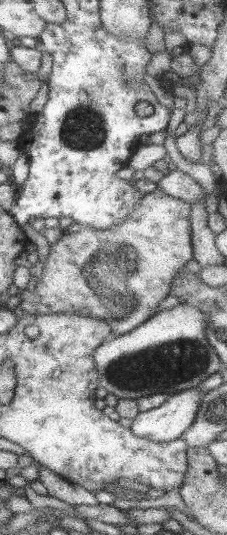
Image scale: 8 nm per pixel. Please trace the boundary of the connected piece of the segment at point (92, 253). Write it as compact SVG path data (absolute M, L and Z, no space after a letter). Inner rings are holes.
M159 186L156 190L146 195L140 207L126 222L118 224L111 230L99 230L93 228L87 224L73 223L67 229L64 230L64 237L57 242L57 244L51 245L51 255L45 263L46 268L44 270L41 280L36 282L35 286L30 290L23 290L22 292L22 304L23 310L26 314L59 314L59 312L79 314L79 316L91 316L91 318L99 318L99 320L105 320L109 324L112 324L114 335L108 338L107 343L114 338L119 338L129 332L136 331L137 328L147 322L149 319L157 316L158 313L154 313L159 304L163 302L169 295L173 295L173 282L177 276L181 276L181 272L186 270L187 262L191 262L193 258L196 258L196 248L194 245L193 225L192 225L192 204L185 199L180 199L171 196L163 187Z

